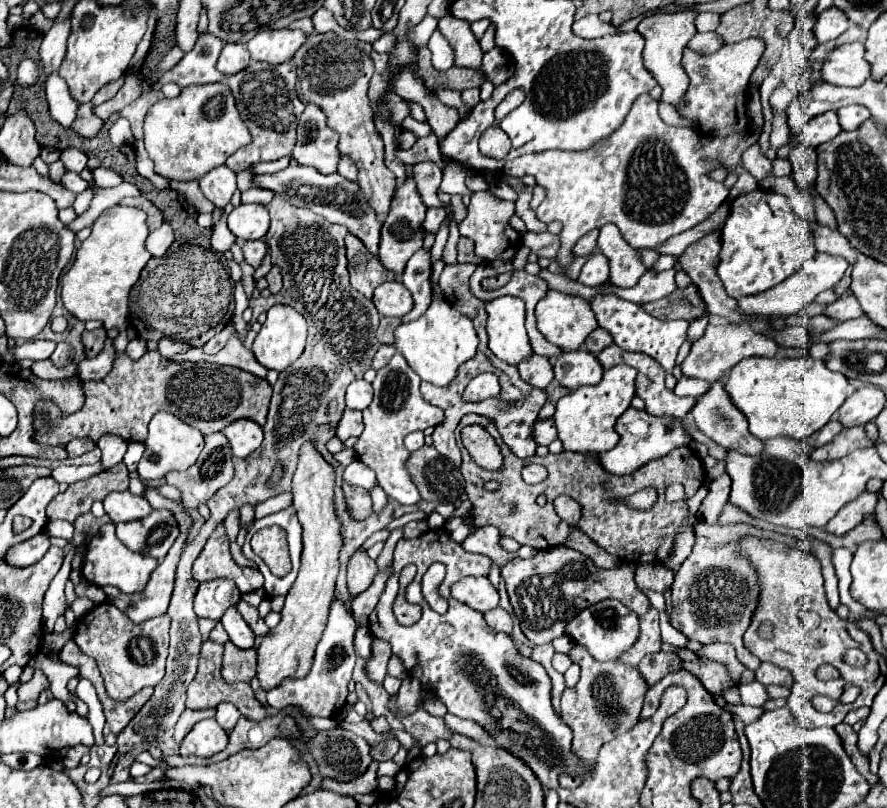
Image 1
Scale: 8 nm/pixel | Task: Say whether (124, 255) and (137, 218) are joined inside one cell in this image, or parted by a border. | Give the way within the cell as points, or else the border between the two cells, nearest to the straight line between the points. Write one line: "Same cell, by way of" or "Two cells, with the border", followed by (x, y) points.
Same cell, by way of (132, 237)

